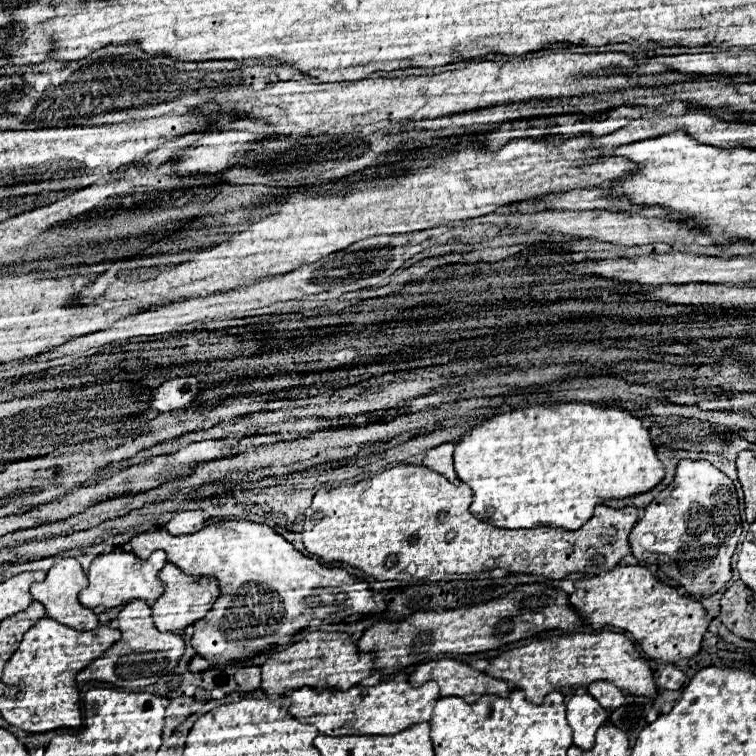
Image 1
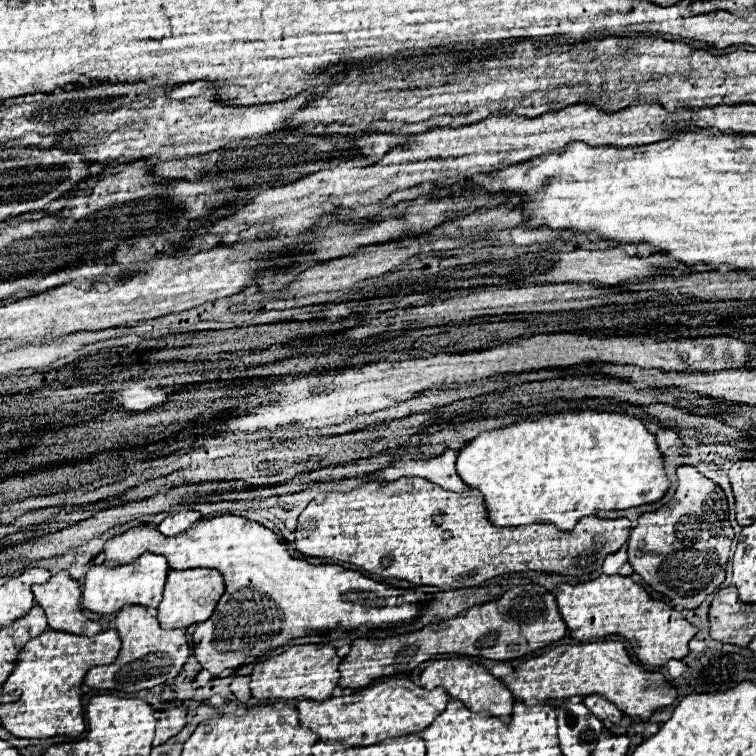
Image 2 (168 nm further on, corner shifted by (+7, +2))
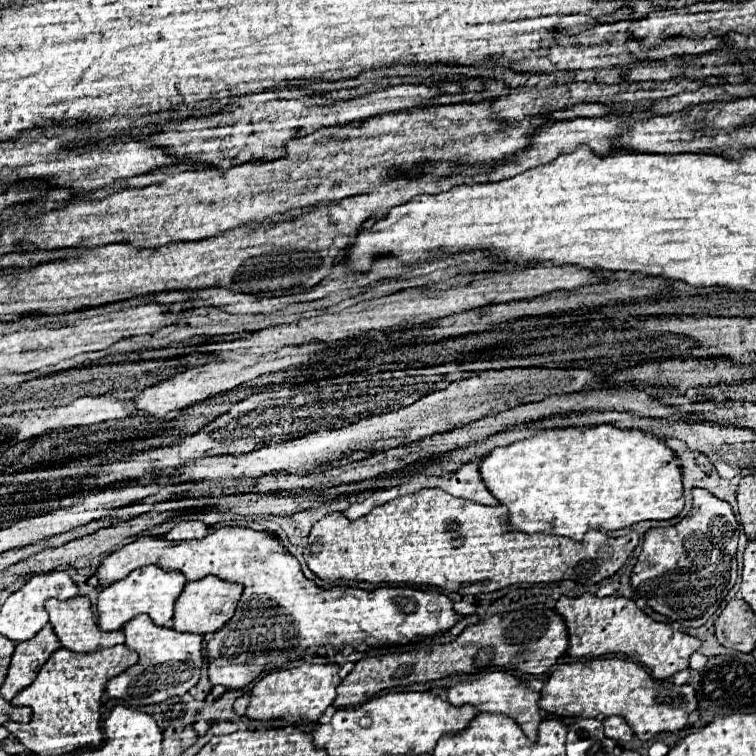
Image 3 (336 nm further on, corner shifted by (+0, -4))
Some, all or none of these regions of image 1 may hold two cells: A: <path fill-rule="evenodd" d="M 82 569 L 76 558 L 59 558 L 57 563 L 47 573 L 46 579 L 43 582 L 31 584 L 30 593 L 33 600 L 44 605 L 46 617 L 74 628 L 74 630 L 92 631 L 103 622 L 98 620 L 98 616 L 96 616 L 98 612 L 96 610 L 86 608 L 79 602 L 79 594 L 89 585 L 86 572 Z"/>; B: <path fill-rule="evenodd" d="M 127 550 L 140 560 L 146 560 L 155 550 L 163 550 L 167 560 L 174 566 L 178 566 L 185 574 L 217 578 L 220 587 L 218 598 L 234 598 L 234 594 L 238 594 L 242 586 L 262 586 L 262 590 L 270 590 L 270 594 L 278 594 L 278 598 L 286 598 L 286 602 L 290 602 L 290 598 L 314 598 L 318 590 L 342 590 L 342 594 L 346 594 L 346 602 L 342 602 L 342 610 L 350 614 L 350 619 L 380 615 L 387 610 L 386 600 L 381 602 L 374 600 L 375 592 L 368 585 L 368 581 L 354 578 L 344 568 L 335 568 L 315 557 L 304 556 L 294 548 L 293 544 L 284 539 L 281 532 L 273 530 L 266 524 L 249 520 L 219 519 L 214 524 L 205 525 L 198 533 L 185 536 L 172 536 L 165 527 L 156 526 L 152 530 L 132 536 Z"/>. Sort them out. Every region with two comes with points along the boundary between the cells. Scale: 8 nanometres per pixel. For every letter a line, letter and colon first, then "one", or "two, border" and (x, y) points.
A: one
B: one

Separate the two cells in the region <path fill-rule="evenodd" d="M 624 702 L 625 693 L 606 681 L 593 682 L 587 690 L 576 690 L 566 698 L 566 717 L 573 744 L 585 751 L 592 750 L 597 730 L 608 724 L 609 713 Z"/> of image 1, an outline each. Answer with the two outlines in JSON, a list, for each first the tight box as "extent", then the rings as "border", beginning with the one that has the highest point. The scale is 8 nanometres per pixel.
[{"extent":[587,681,625,712],"border":[[[606,681],[593,682],[587,688],[591,698],[598,701],[599,706],[609,712],[620,708],[625,702],[625,693],[617,686]]]},{"extent":[566,690,609,751],"border":[[[576,690],[566,698],[566,717],[573,733],[573,744],[585,751],[592,750],[597,730],[608,724],[609,713],[587,690]]]}]

